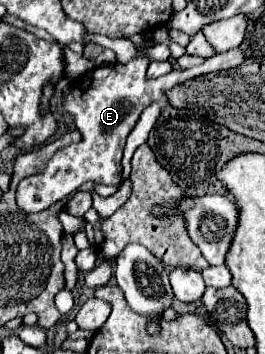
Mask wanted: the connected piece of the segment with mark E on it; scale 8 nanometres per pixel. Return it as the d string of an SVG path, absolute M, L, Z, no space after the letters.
M239 48L215 54L207 58L203 64L189 68L189 70L173 70L157 80L145 78L145 70L149 66L147 58L133 58L127 64L115 62L103 68L97 68L77 80L73 80L73 90L69 98L65 98L65 110L73 116L73 122L77 130L81 132L83 140L79 144L71 144L67 148L61 148L47 164L45 172L41 176L29 176L25 178L17 188L17 206L27 213L38 213L48 208L57 200L67 198L73 194L83 182L95 182L95 184L107 184L117 186L121 184L121 158L123 158L123 146L125 138L135 126L139 114L153 102L163 100L165 94L183 84L185 80L235 68L243 62L243 54Z

